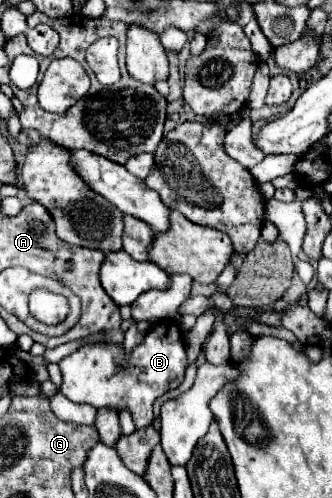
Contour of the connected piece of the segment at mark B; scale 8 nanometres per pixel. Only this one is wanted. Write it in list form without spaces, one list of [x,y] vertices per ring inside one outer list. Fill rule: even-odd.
[[[154,324],[144,342],[134,348],[130,360],[126,360],[124,350],[116,348],[114,344],[84,344],[74,354],[66,356],[58,366],[64,376],[60,392],[68,400],[76,404],[92,404],[94,408],[128,408],[132,412],[136,430],[142,430],[154,420],[152,406],[156,398],[182,384],[186,350],[178,326]]]

